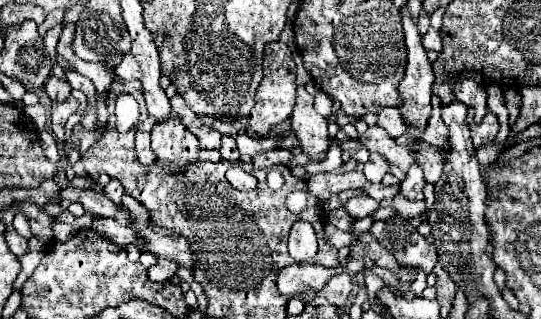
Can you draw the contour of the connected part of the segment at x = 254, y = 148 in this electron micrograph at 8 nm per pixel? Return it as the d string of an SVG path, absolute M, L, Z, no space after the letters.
M287 133L275 136L275 138L253 139L247 134L239 134L235 141L240 154L250 155L251 157L261 154L268 150L277 148L277 138L283 138Z

